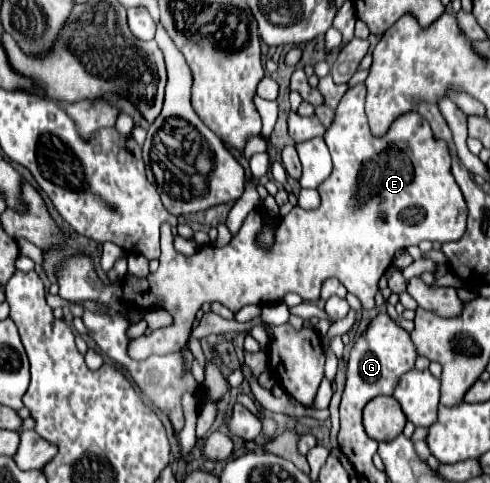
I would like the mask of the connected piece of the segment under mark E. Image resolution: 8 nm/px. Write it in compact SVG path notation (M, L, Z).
M365 83L349 87L341 97L333 123L325 131L323 139L333 157L331 175L317 187L321 205L313 211L291 209L285 217L279 217L273 229L273 245L263 249L257 243L261 229L265 227L264 219L258 209L254 209L245 217L239 233L225 247L201 247L199 253L187 257L175 251L173 235L169 225L161 225L161 257L159 269L149 273L147 277L135 277L127 273L123 277L123 305L135 307L141 311L153 309L157 303L173 317L173 325L161 327L151 335L141 335L133 339L127 347L127 355L135 361L147 359L149 355L167 355L175 351L175 329L189 329L191 313L197 313L199 307L209 301L223 301L229 311L239 311L243 305L257 305L279 301L287 291L299 293L303 299L319 299L319 289L325 279L337 277L349 293L353 293L363 309L375 307L377 281L387 271L387 263L393 261L397 249L405 249L409 245L419 245L423 239L429 241L455 241L465 233L467 221L467 205L461 195L459 185L451 175L451 155L449 147L443 139L435 139L427 119L417 111L403 113L397 117L389 131L383 137L373 137L369 131L367 117L363 111L365 103Z

